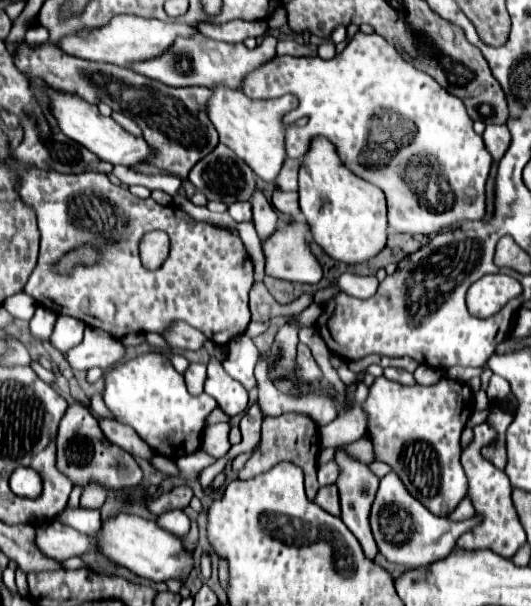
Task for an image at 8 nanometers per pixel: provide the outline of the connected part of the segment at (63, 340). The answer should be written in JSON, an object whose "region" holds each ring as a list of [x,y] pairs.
{"region":[[[59,316],[51,334],[51,344],[65,354],[67,350],[73,348],[73,342],[79,342],[83,338],[83,322],[79,322],[77,318],[69,318],[69,316]]]}

